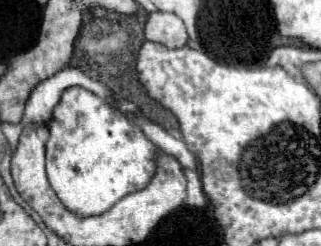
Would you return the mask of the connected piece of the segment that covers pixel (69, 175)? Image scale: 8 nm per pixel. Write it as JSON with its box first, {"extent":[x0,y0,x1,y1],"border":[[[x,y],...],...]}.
{"extent":[48,88,156,216],"border":[[[82,88],[64,92],[48,126],[48,180],[62,204],[76,216],[106,212],[126,194],[142,190],[154,174],[156,146],[120,110]]]}

